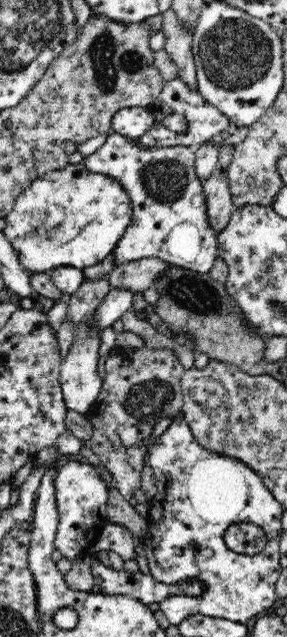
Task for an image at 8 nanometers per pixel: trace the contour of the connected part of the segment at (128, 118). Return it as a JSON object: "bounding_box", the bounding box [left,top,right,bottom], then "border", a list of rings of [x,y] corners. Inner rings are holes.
{"bounding_box":[112,107,155,138],"border":[[[127,107],[120,109],[112,117],[112,130],[125,138],[141,138],[147,134],[155,123],[149,109],[143,107]]]}

